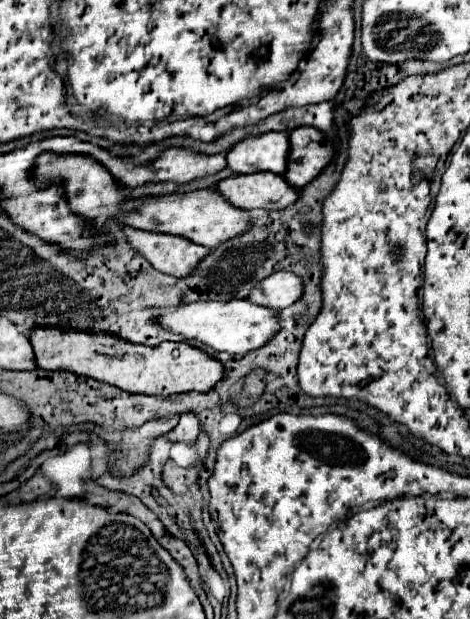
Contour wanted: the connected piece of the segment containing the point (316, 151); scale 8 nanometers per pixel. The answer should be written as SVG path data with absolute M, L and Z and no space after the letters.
M299 127L289 133L291 157L285 179L293 187L305 187L317 177L333 159L335 145L325 137L325 133L313 127Z

